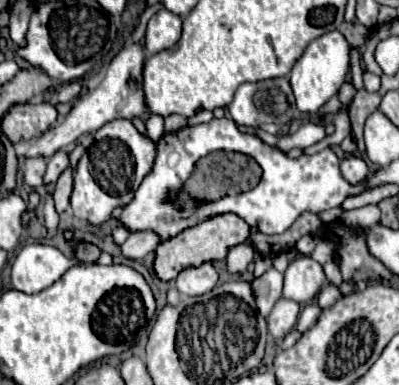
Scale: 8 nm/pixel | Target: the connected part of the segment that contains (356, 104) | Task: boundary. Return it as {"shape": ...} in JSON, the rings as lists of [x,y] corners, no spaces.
{"shape":[[[361,89],[357,91],[357,95],[353,97],[351,101],[351,109],[349,109],[349,119],[351,119],[351,135],[357,143],[357,149],[363,153],[365,151],[365,143],[363,143],[363,125],[365,125],[365,119],[375,111],[375,109],[369,109],[371,101],[367,101],[369,91]]]}

